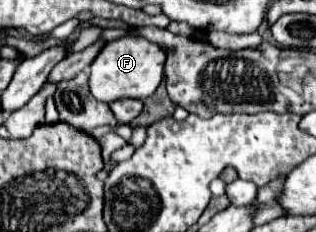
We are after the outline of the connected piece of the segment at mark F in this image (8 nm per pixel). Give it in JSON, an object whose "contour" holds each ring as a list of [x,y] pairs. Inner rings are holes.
{"contour":[[[128,34],[118,40],[112,40],[100,50],[100,54],[88,68],[90,92],[100,102],[112,102],[118,98],[148,98],[162,82],[164,62],[164,50],[146,38]]]}

